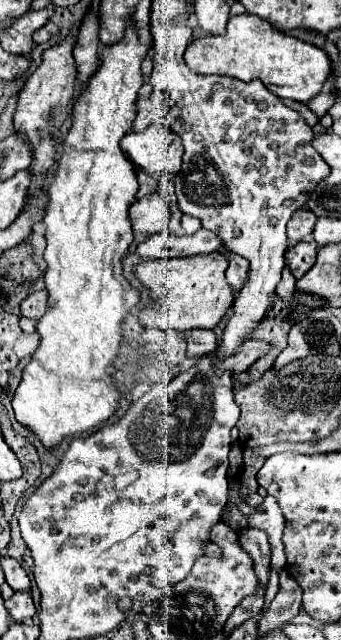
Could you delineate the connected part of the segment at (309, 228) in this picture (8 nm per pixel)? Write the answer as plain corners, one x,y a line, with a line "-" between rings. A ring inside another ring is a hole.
296,210
288,222
288,238
292,242
312,240
314,224
316,224
316,216
310,210

